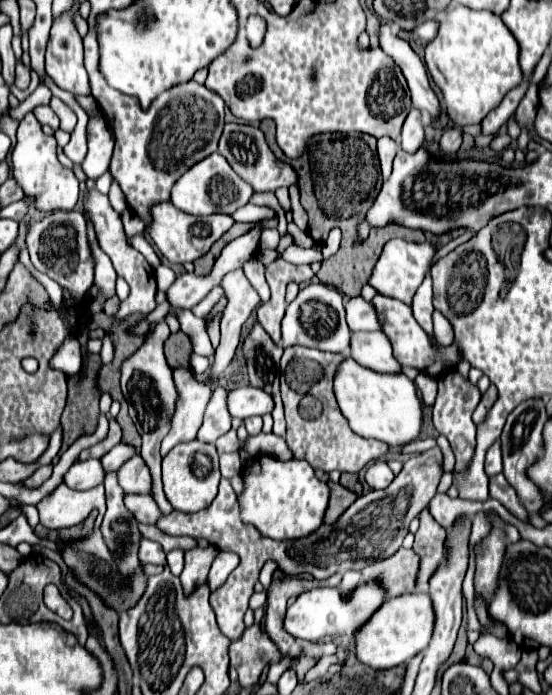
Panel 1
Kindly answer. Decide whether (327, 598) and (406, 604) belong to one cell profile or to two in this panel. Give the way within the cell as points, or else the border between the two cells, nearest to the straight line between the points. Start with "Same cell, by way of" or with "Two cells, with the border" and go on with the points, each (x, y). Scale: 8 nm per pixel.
Two cells, with the border (353, 637), (355, 632), (359, 632), (367, 624), (368, 619), (372, 617), (376, 609), (380, 608), (380, 605), (383, 605), (387, 598)

